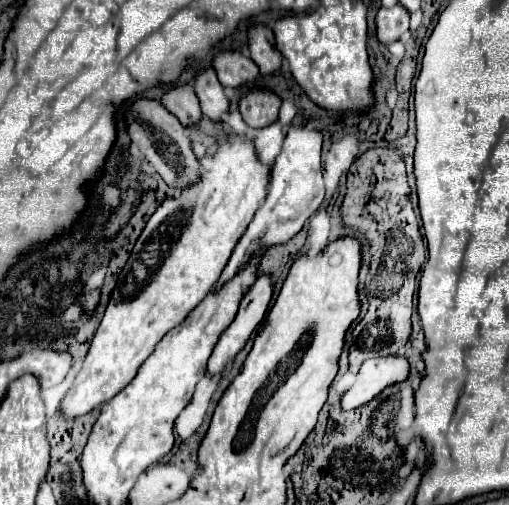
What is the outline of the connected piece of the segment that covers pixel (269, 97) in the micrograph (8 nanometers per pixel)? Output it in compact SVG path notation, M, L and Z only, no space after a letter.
M258 87L258 89L250 89L250 91L242 93L240 113L250 127L260 129L260 127L266 127L272 121L276 121L280 103L282 103L282 99L276 93Z

